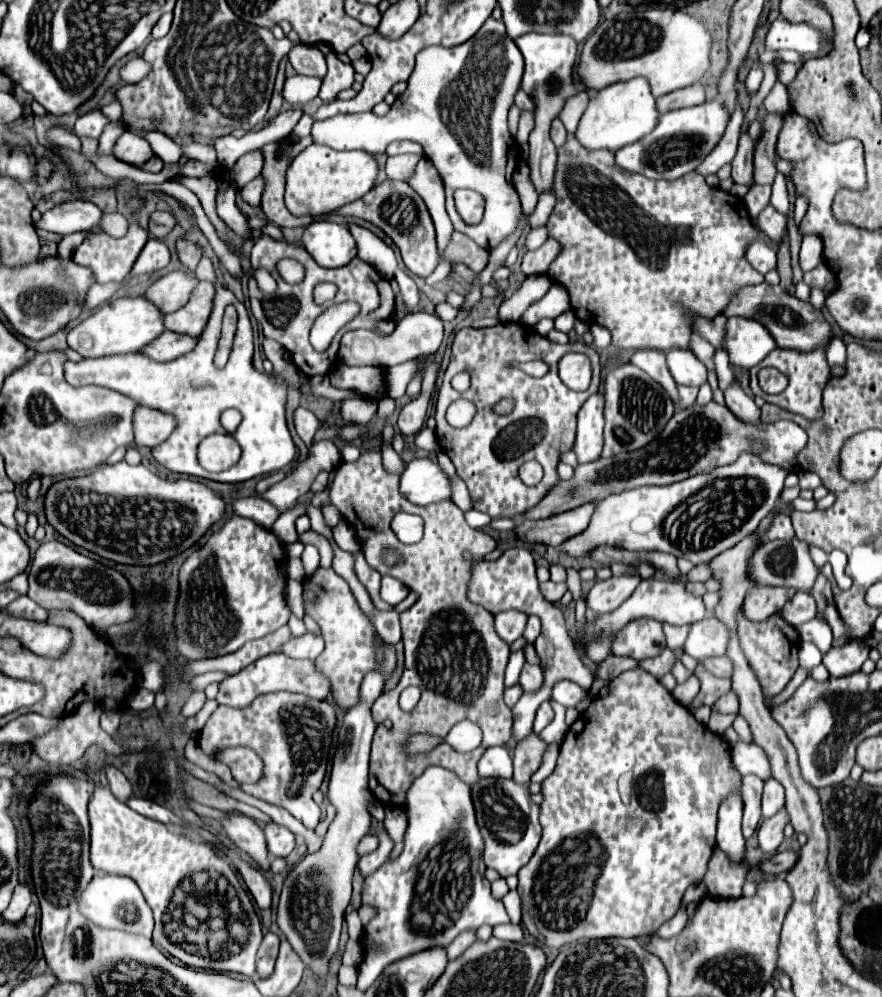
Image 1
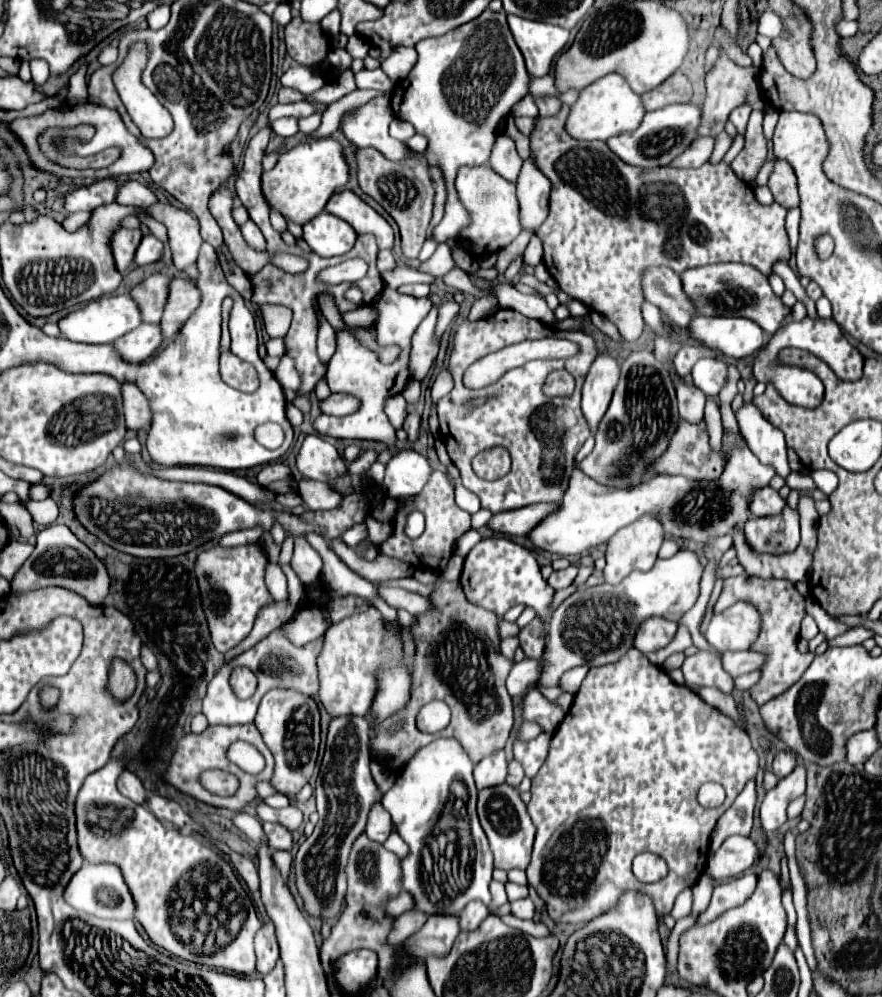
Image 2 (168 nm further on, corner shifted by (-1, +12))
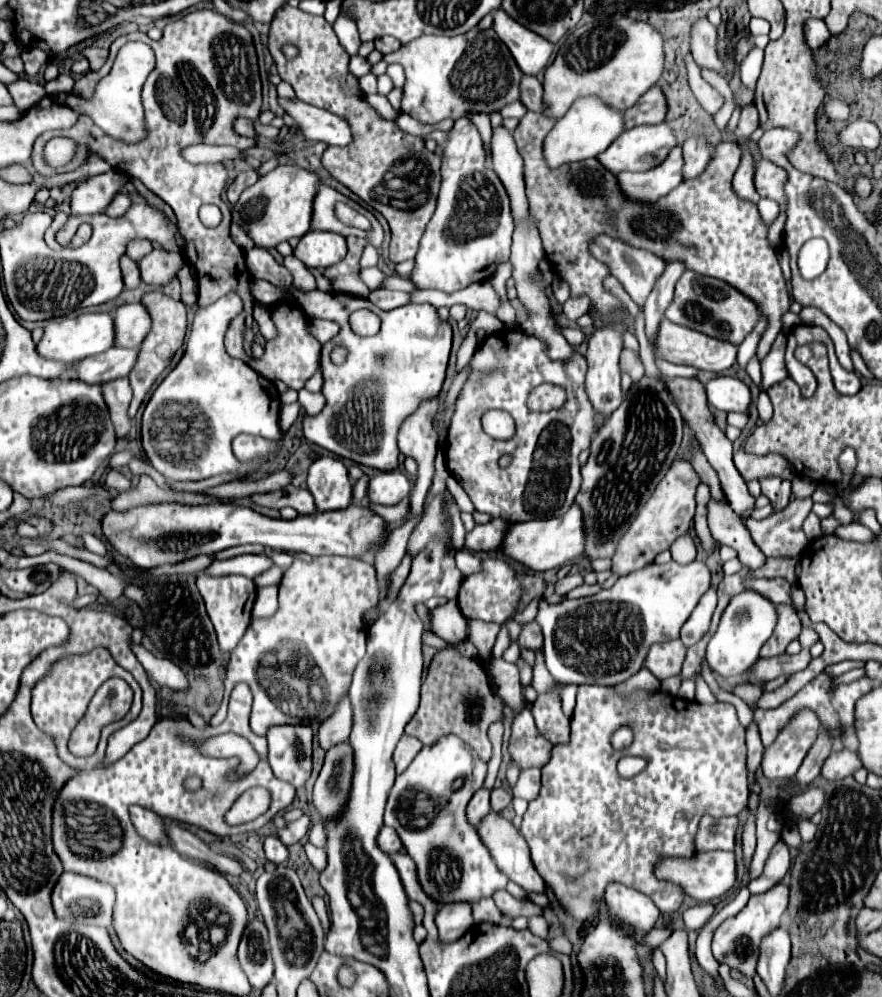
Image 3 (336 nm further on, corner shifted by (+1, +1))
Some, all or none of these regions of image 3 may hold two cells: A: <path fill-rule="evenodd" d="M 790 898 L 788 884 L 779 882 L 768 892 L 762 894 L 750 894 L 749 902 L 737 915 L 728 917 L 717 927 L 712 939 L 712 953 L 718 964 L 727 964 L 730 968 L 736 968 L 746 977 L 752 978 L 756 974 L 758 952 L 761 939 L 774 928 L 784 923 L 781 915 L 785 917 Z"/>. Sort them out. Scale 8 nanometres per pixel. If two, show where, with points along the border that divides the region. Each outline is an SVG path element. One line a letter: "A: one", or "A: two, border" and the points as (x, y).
A: one

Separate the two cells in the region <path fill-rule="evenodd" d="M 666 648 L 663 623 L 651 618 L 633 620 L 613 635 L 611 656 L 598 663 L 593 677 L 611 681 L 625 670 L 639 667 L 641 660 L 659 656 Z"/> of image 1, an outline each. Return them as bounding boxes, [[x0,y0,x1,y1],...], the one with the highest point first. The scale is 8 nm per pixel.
[[611,618,666,661],[593,656,640,680]]

